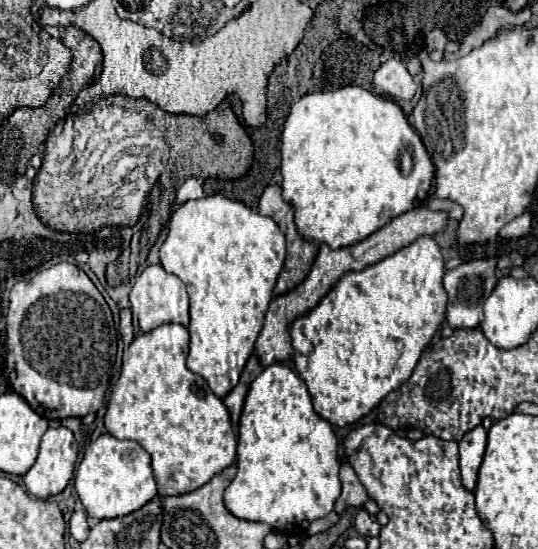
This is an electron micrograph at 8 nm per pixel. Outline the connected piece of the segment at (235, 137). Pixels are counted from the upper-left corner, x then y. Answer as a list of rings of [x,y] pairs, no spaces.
[[[111,95],[116,96],[114,98],[114,102],[118,104],[118,106],[122,106],[122,108],[126,108],[126,110],[136,110],[136,112],[140,112],[142,116],[148,116],[158,128],[160,128],[160,132],[164,134],[164,140],[166,140],[166,144],[170,146],[170,149],[168,148],[168,162],[164,164],[164,170],[162,170],[162,176],[160,176],[160,186],[162,186],[162,194],[160,194],[160,206],[164,208],[170,208],[170,204],[172,204],[172,200],[174,200],[174,194],[176,194],[176,190],[180,188],[180,184],[184,182],[184,180],[188,180],[188,178],[210,178],[210,176],[218,176],[218,178],[224,178],[224,180],[236,180],[236,178],[242,178],[248,170],[250,170],[250,166],[252,166],[252,140],[250,140],[250,136],[246,134],[246,130],[240,126],[240,122],[236,120],[236,116],[234,116],[234,112],[232,112],[232,108],[230,108],[230,104],[228,102],[222,102],[216,110],[212,110],[212,112],[208,112],[206,116],[186,116],[186,114],[168,114],[168,112],[164,112],[164,110],[160,110],[158,106],[154,106],[152,102],[148,102],[148,100],[144,100],[144,98],[138,98],[138,100],[134,100],[134,98],[129,98],[123,95]]]

